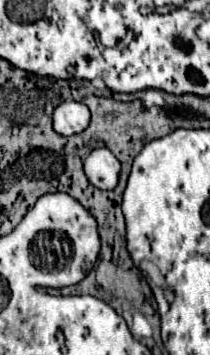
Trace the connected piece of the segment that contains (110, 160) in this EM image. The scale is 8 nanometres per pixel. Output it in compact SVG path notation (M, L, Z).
M106 147L92 150L83 168L88 181L98 189L114 189L118 185L120 161Z

